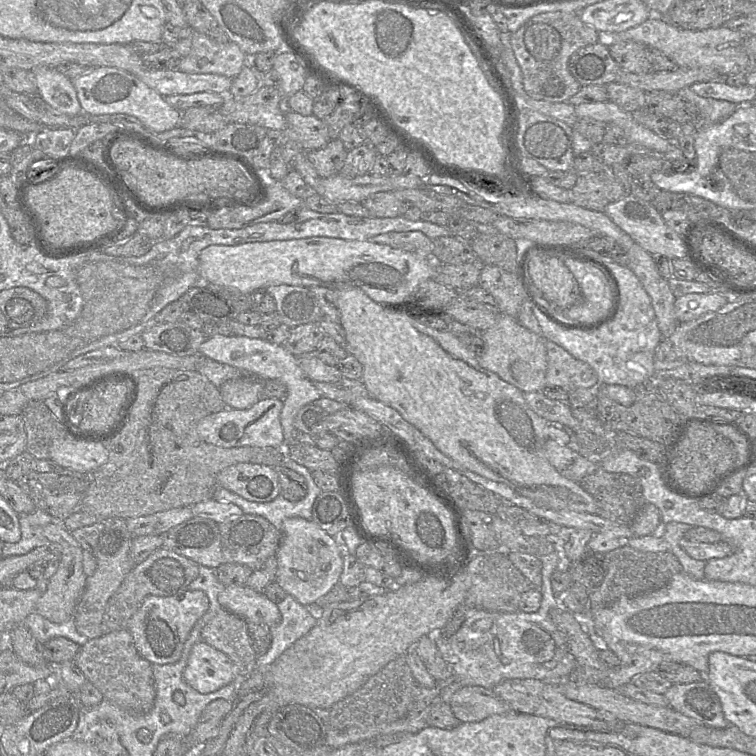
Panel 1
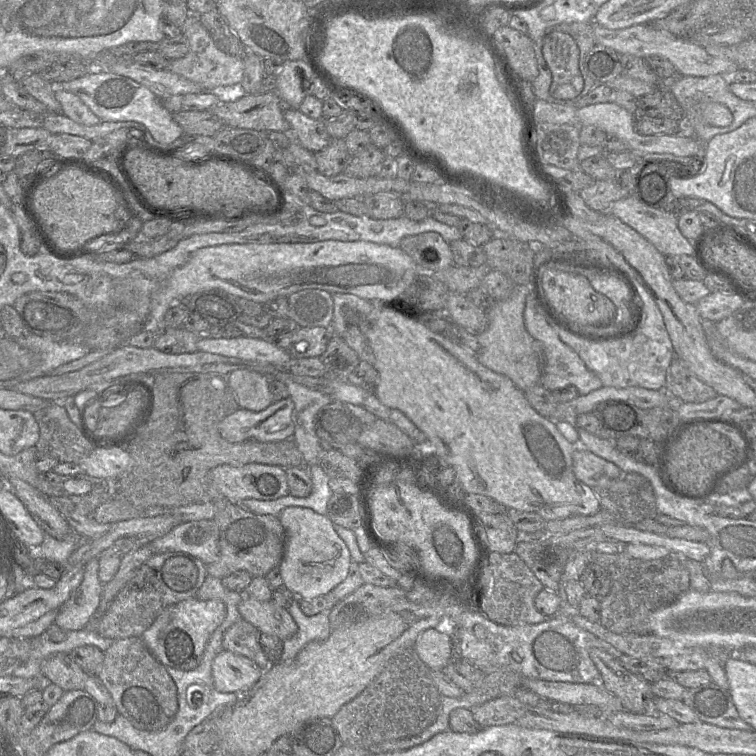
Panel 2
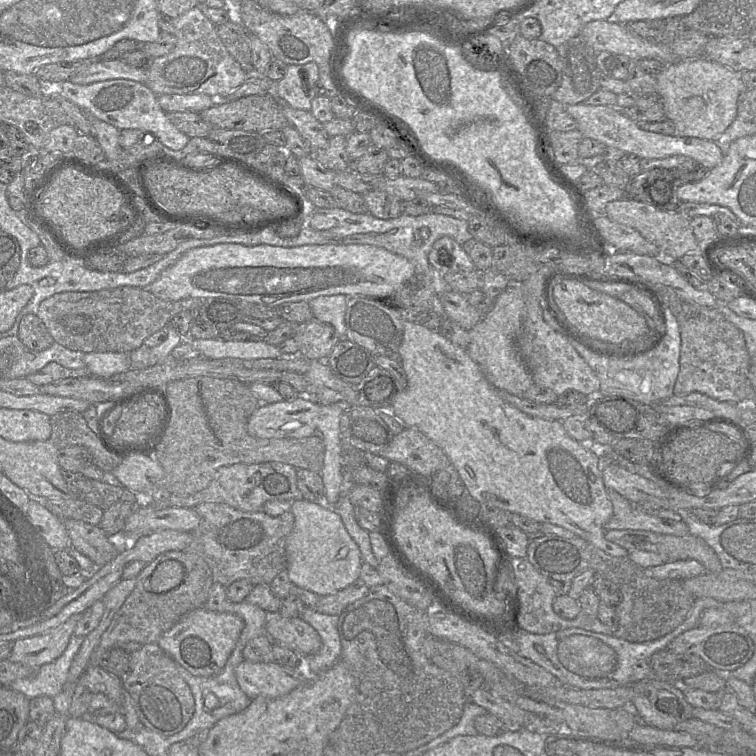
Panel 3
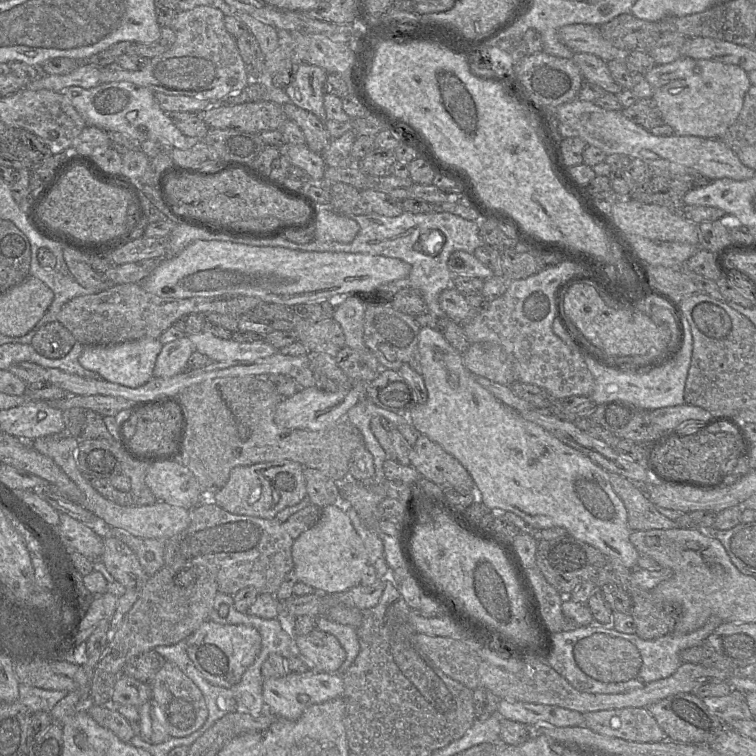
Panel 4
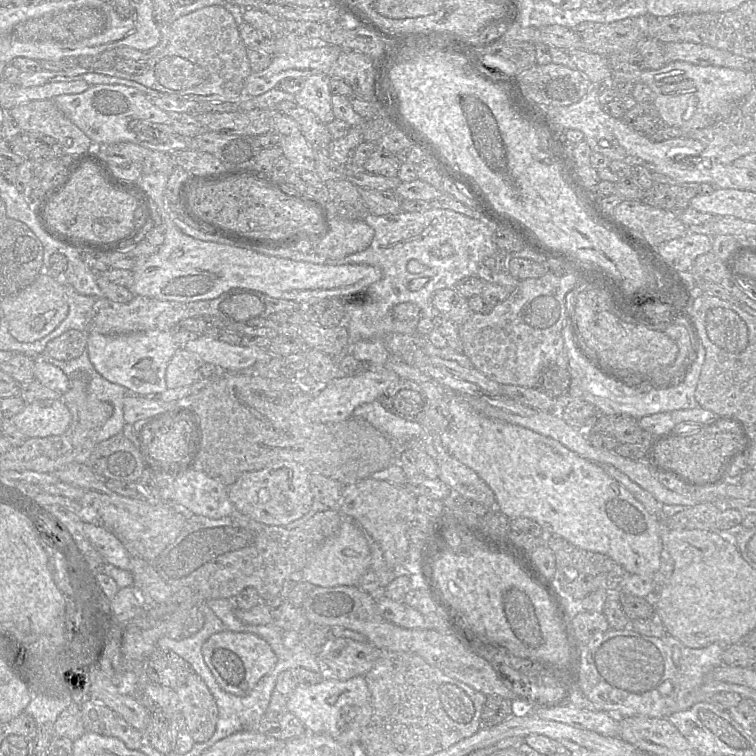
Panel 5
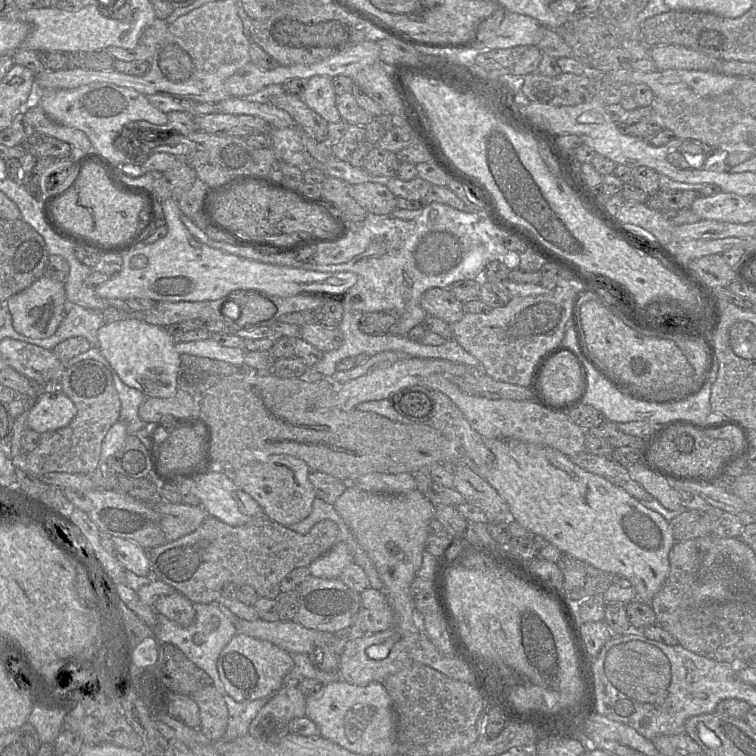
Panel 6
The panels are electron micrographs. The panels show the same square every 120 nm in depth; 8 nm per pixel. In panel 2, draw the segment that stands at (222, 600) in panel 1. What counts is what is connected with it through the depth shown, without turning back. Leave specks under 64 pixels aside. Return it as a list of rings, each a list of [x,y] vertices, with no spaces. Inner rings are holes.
[[[244,596],[238,605],[242,618],[267,633],[285,640],[296,634],[298,626],[287,609],[275,601],[259,601]]]

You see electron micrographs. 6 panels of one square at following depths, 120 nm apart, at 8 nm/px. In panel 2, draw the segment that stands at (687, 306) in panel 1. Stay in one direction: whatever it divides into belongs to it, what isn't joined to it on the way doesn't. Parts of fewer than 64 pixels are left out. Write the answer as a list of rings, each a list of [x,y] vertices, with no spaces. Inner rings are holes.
[[[711,292],[695,305],[703,320],[718,322],[738,310],[744,301],[734,293]]]

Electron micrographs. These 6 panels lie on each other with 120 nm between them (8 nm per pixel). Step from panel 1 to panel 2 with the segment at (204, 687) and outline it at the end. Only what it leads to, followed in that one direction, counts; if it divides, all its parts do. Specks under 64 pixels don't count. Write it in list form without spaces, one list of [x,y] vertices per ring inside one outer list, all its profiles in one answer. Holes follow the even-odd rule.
[[[224,649],[212,662],[213,684],[222,693],[247,693],[264,671],[249,658]]]

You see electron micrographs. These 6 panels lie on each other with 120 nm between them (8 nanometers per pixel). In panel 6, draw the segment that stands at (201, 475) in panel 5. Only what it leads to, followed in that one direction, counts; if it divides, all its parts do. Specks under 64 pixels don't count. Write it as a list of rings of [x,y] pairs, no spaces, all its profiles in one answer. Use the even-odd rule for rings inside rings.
[[[210,471],[195,480],[196,496],[209,516],[231,526],[243,526],[257,518],[266,518],[260,505],[239,489],[230,474]]]

